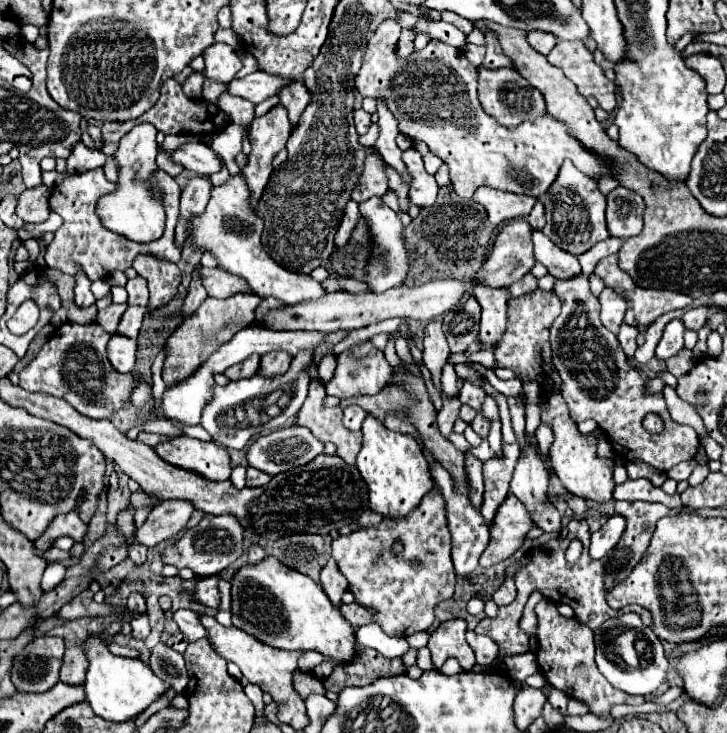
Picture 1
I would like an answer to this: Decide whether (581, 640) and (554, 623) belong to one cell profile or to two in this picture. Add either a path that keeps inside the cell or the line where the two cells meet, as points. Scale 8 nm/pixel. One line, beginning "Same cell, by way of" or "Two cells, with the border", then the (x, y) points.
Same cell, by way of (566, 631)

